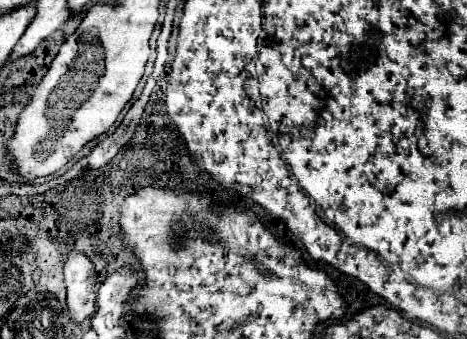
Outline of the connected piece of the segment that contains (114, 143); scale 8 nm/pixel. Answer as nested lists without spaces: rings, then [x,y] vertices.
[[[149,78],[149,80],[147,80],[147,86],[145,86],[143,94],[141,94],[139,100],[129,108],[129,112],[125,114],[125,120],[119,124],[119,128],[117,128],[113,134],[109,134],[103,142],[99,142],[99,144],[91,150],[91,154],[87,156],[87,166],[89,166],[89,168],[105,166],[105,164],[111,160],[111,158],[107,158],[107,156],[115,156],[115,154],[131,140],[131,136],[133,136],[133,132],[135,132],[135,128],[137,128],[137,124],[139,124],[139,118],[141,118],[141,114],[143,114],[143,110],[145,110],[145,104],[149,102],[151,88],[153,88],[155,80],[157,80],[157,78]]]

